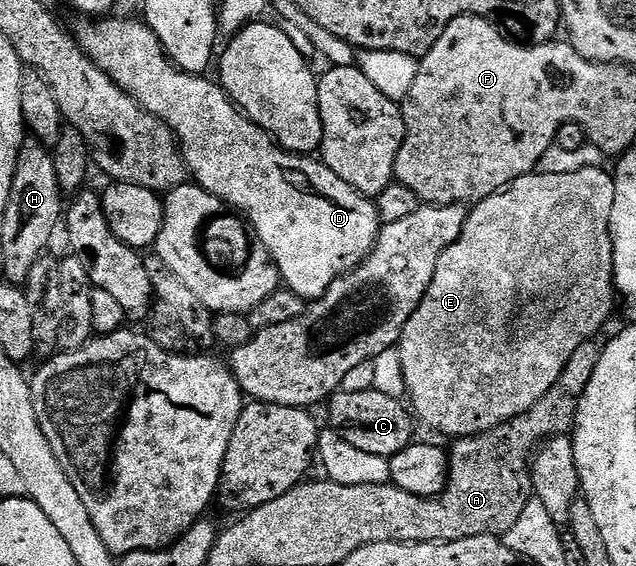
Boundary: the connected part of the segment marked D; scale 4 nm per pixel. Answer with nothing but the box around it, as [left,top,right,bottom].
[76,17,380,301]

